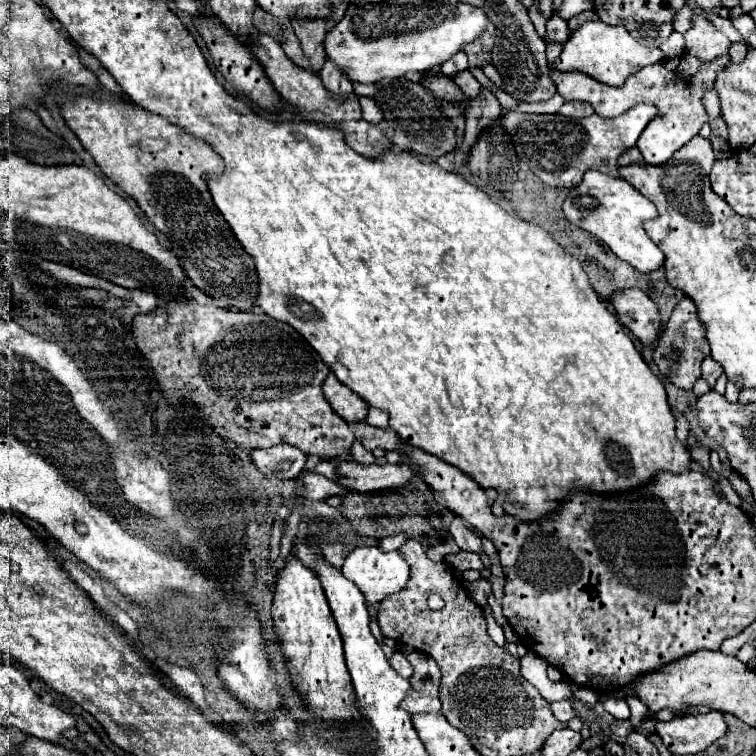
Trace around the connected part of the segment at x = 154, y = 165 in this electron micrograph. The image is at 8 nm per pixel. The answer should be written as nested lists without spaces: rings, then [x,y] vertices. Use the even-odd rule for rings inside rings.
[[[68,97],[62,115],[102,173],[130,195],[150,223],[172,243],[186,277],[202,293],[220,299],[228,307],[254,309],[258,293],[254,261],[236,241],[208,193],[208,177],[224,173],[220,155],[204,141],[190,137],[182,127],[134,103]]]

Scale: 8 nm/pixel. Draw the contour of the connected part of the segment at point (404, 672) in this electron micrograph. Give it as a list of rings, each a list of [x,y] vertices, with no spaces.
[[[394,651],[390,663],[392,663],[392,669],[394,669],[400,677],[410,679],[410,675],[412,675],[412,665],[406,661],[406,657],[404,657],[400,651]]]

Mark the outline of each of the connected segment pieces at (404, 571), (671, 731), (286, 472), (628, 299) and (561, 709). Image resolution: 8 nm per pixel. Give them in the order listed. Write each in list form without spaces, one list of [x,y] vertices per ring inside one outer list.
[[[368,545],[368,547],[356,547],[346,559],[344,559],[344,565],[342,565],[342,573],[346,579],[354,581],[358,585],[358,589],[364,593],[366,597],[366,605],[372,605],[372,603],[380,603],[384,597],[392,595],[392,593],[398,593],[406,587],[406,581],[410,577],[410,567],[408,563],[400,557],[398,551],[388,551],[388,553],[382,553],[380,549],[376,549],[374,545]]]
[[[720,711],[686,713],[672,721],[658,721],[656,733],[674,755],[694,755],[708,749],[716,739],[724,737],[726,721]]]
[[[276,445],[270,449],[254,449],[254,451],[250,451],[250,459],[258,467],[260,473],[264,473],[266,477],[274,475],[276,479],[296,479],[302,473],[304,463],[306,463],[306,455],[292,445]]]
[[[640,289],[616,291],[608,297],[620,323],[632,331],[642,345],[650,347],[660,335],[660,313],[654,301]]]
[[[556,701],[556,703],[552,703],[552,713],[554,713],[554,717],[558,721],[564,721],[564,723],[568,723],[574,717],[578,717],[578,713],[572,709],[570,701]]]

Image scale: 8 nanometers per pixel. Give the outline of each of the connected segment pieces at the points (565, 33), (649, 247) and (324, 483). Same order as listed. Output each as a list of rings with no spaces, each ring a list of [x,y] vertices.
[[[550,17],[546,23],[546,43],[566,43],[570,37],[570,29],[566,25],[566,21],[562,21],[560,17]]]
[[[590,171],[584,175],[582,183],[568,193],[566,201],[562,203],[562,211],[572,225],[588,233],[594,233],[600,241],[604,241],[612,249],[614,255],[618,255],[622,261],[630,263],[638,271],[650,273],[662,267],[664,253],[644,231],[644,221],[648,217],[656,217],[656,207],[652,201],[640,195],[628,181]]]
[[[304,473],[298,481],[296,481],[296,493],[304,499],[310,501],[326,501],[332,495],[340,495],[346,493],[346,489],[342,489],[336,481],[330,481],[324,475],[316,475],[316,473]]]

